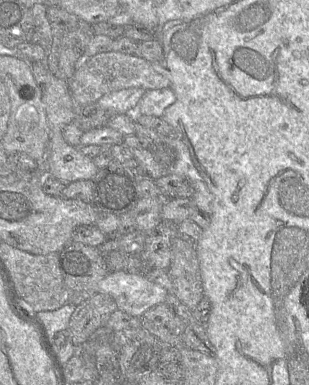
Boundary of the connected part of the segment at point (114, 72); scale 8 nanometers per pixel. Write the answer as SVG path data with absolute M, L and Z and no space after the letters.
M119 51L102 52L92 56L68 81L72 98L78 107L97 104L104 95L127 88L155 90L170 87L170 81L157 72L153 64L138 55Z

